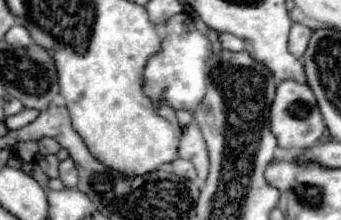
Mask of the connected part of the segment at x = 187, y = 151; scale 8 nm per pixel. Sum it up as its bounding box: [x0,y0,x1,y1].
[179,123,209,181]

